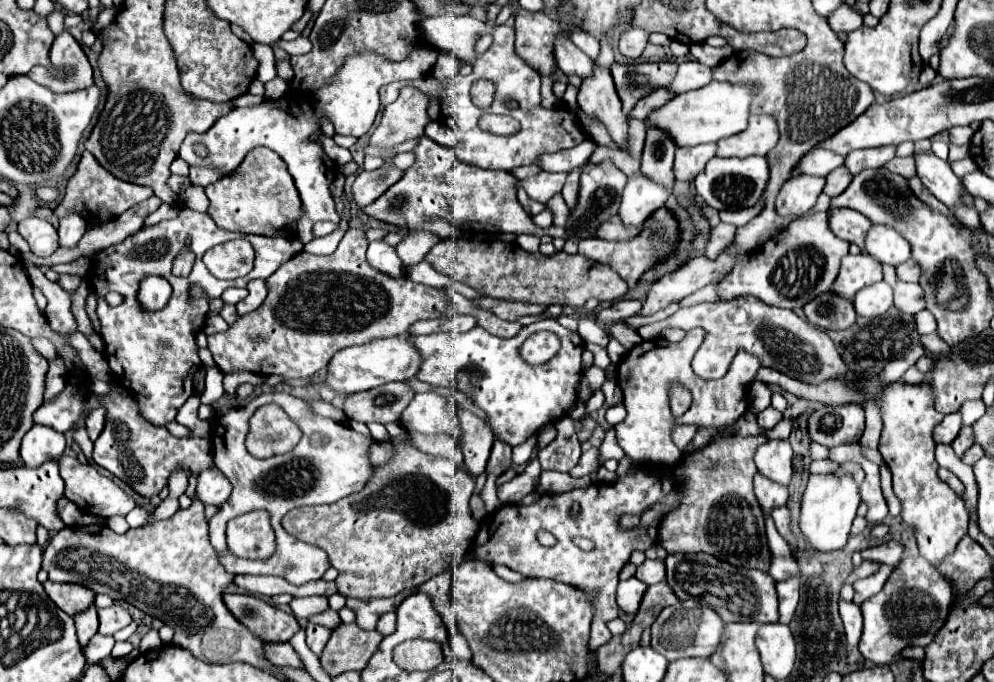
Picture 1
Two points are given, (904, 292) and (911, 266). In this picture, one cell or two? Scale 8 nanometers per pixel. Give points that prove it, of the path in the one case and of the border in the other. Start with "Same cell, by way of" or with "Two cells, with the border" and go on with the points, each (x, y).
Two cells, with the border (896, 266), (896, 274), (901, 281), (920, 283)

